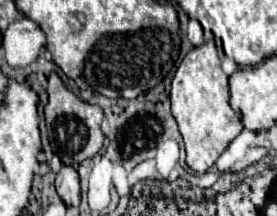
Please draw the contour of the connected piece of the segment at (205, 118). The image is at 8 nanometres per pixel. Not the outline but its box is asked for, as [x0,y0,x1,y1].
[172,42,242,172]

